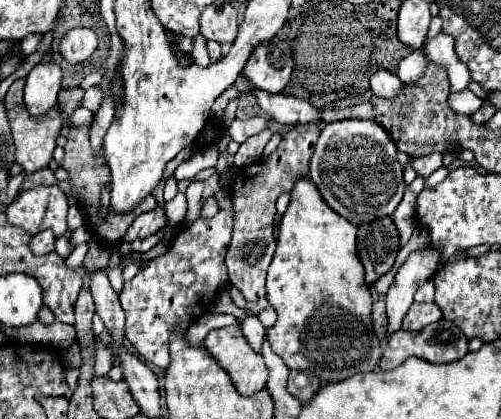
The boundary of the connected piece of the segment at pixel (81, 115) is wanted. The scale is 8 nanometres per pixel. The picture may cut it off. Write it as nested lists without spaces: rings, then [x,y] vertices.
[[[80,105],[74,113],[72,113],[72,125],[82,125],[82,123],[90,123],[92,121],[92,111],[88,111],[84,105]]]

